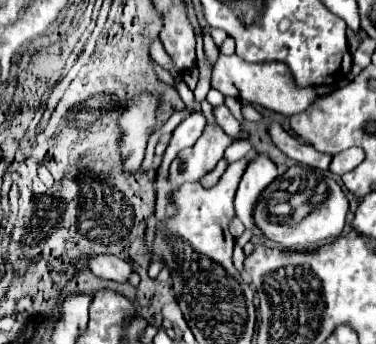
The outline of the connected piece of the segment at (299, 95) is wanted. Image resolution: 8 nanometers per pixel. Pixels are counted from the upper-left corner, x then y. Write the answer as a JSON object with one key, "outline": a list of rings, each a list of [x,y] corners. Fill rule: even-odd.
{"outline":[[[220,54],[216,60],[216,90],[224,92],[224,96],[234,96],[242,102],[254,102],[264,108],[270,108],[274,112],[280,112],[284,116],[298,114],[306,110],[316,98],[314,88],[296,88],[292,74],[284,64],[250,64],[236,54],[224,56]]]}

